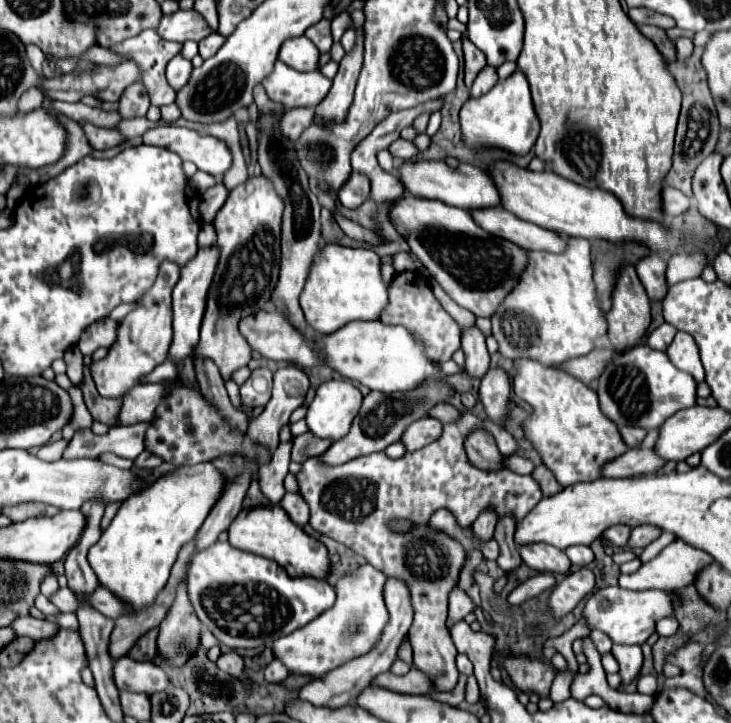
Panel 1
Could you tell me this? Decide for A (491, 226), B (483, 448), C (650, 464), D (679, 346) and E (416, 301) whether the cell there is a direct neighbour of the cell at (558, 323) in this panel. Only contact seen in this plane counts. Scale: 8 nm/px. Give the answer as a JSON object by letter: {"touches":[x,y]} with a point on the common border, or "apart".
{"A":{"touches":[551,251]},"B":"apart","C":"apart","D":"apart","E":"apart"}

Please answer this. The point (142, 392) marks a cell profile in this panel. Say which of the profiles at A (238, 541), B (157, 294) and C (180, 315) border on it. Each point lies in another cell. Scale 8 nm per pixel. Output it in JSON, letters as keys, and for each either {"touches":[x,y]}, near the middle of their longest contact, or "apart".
{"A":"apart","B":{"touches":[128,390]},"C":"apart"}

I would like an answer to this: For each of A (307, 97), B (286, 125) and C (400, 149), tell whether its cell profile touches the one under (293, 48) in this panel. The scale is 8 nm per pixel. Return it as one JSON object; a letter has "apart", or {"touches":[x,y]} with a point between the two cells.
{"A":{"touches":[294,68]},"B":"apart","C":"apart"}

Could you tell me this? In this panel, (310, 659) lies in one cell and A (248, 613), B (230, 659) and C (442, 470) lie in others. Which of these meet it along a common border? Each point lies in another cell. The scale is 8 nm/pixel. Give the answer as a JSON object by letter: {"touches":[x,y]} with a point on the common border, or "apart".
{"A":{"touches":[310,620]},"B":"apart","C":{"touches":[378,568]}}

